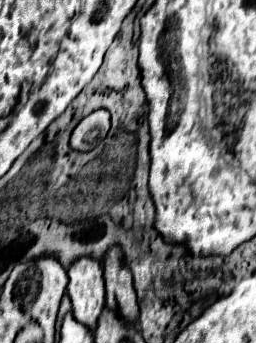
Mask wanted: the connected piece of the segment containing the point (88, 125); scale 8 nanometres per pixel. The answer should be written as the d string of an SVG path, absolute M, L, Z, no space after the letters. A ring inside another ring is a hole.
M98 109L84 117L72 131L70 145L76 151L90 151L94 149L104 137L108 135L110 129L110 113L106 109Z

